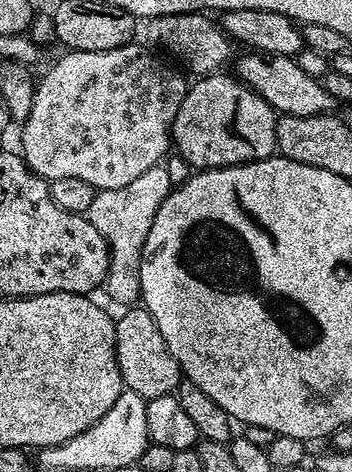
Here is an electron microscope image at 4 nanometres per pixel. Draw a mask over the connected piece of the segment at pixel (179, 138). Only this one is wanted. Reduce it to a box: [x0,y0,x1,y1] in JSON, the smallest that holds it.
[171,73,277,169]

